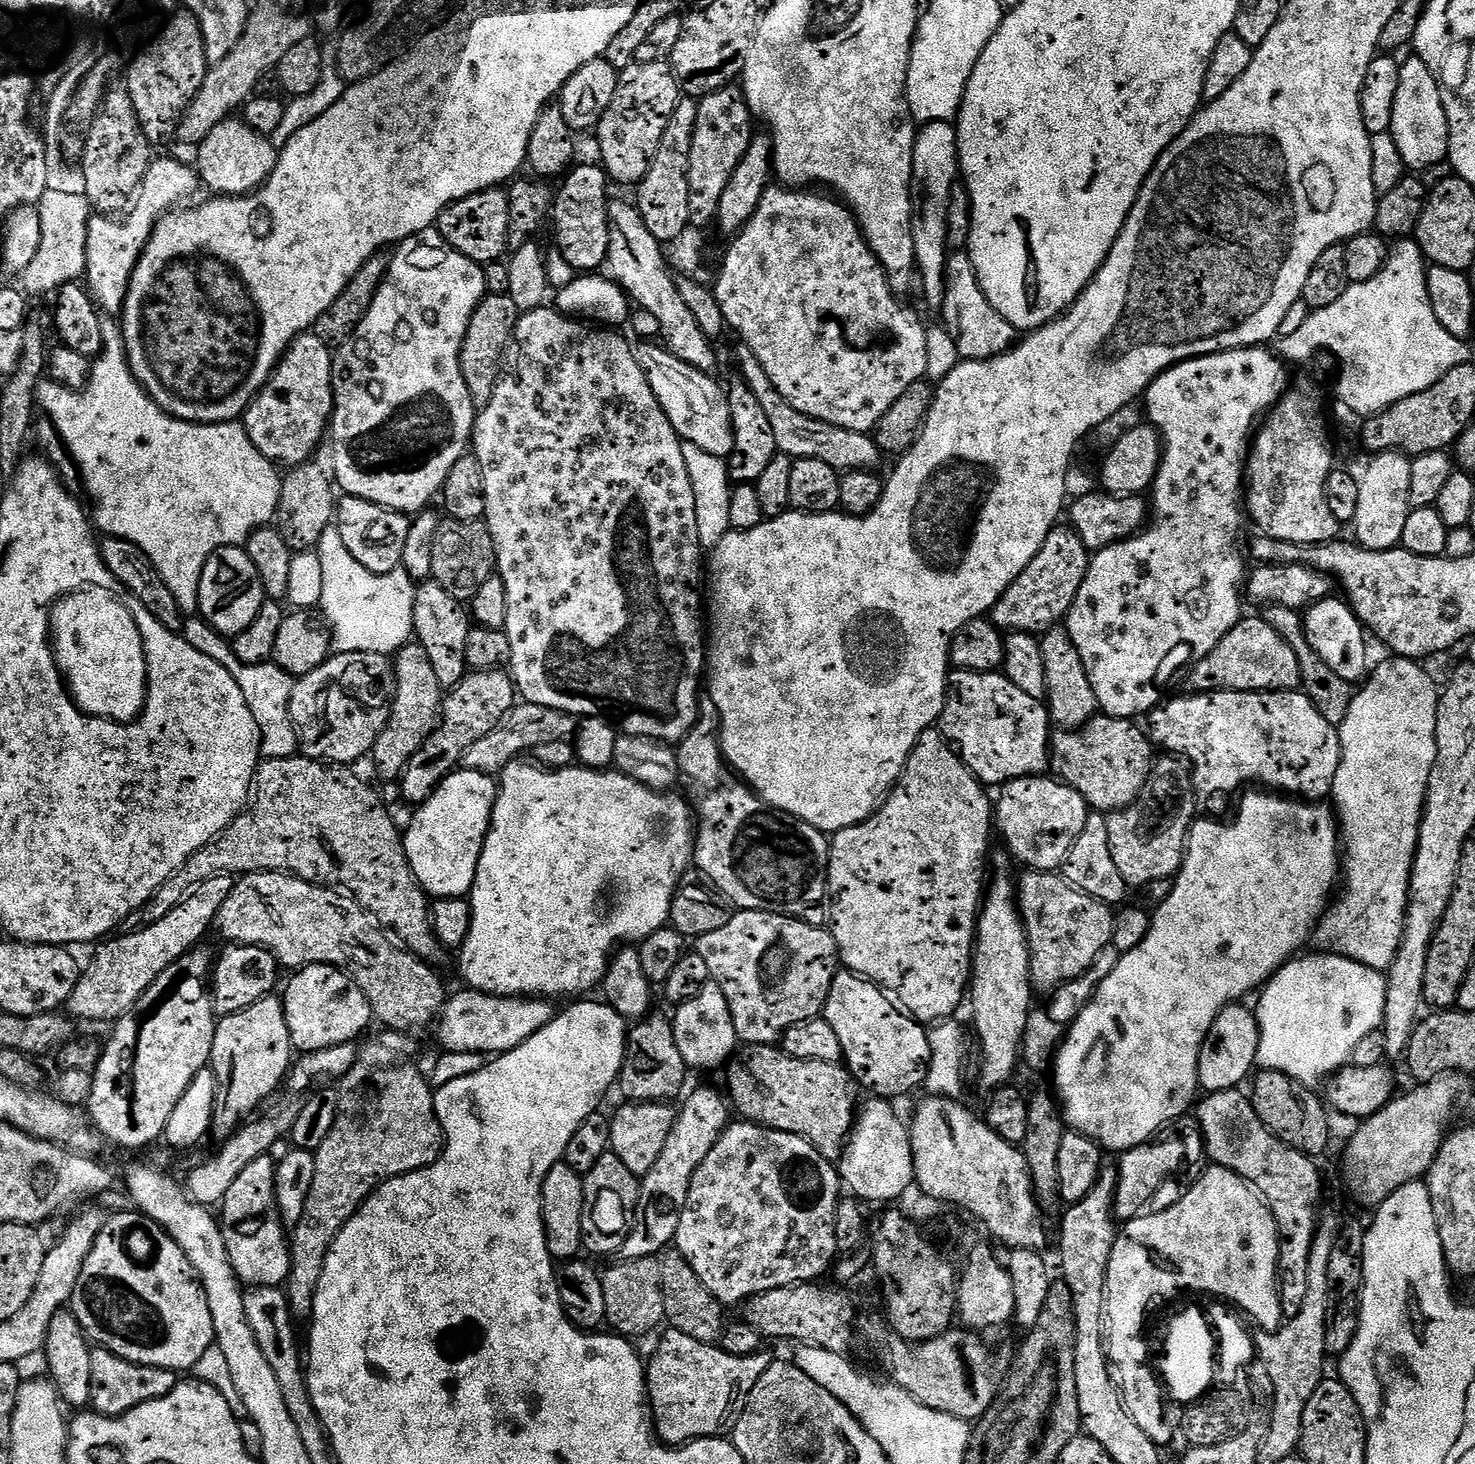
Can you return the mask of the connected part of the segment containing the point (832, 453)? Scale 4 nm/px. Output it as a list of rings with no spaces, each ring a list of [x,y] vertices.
[[[743,346],[737,348],[736,360],[740,363],[739,375],[748,383],[750,390],[754,390],[754,396],[762,405],[766,419],[774,430],[777,453],[798,460],[818,458],[818,462],[826,462],[826,466],[830,466],[835,472],[841,474],[879,469],[882,453],[869,433],[839,428],[830,422],[822,422],[818,418],[810,418],[806,414],[794,410],[794,406],[790,406],[790,402],[786,402],[786,398],[782,398],[782,394],[778,394],[778,390],[774,390],[774,382],[770,382],[766,370],[762,370],[762,362],[758,362],[758,358],[754,358],[751,350]]]

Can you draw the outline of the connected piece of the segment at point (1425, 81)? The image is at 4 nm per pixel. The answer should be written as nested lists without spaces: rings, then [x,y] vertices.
[[[1409,56],[1409,60],[1405,59],[1400,65],[1398,98],[1394,98],[1390,131],[1394,142],[1398,142],[1398,154],[1402,154],[1405,169],[1432,168],[1435,164],[1443,165],[1448,155],[1448,119],[1435,74],[1419,56]]]

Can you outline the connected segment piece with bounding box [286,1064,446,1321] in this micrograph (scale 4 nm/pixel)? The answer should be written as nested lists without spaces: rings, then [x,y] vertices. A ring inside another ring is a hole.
[[[412,1064],[374,1073],[356,1100],[341,1102],[340,1113],[335,1113],[332,1128],[314,1153],[316,1169],[304,1213],[290,1232],[292,1265],[286,1291],[288,1305],[297,1321],[311,1317],[326,1254],[342,1226],[346,1226],[348,1219],[381,1184],[419,1168],[428,1168],[440,1159],[445,1143],[429,1077],[425,1073],[423,1076]]]

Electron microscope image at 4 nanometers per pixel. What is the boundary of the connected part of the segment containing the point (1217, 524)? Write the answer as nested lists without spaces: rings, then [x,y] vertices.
[[[1264,346],[1232,348],[1229,352],[1218,352],[1210,356],[1196,356],[1192,360],[1184,360],[1173,368],[1167,368],[1161,376],[1156,377],[1142,397],[1147,423],[1160,433],[1162,441],[1160,469],[1156,472],[1156,481],[1150,489],[1150,523],[1129,540],[1112,544],[1089,559],[1088,573],[1066,617],[1068,633],[1070,638],[1074,638],[1074,646],[1078,646],[1082,666],[1086,666],[1086,678],[1090,678],[1090,686],[1096,695],[1099,711],[1105,716],[1132,720],[1140,718],[1136,716],[1142,715],[1143,712],[1151,713],[1161,703],[1160,688],[1166,687],[1175,678],[1176,671],[1184,663],[1185,665],[1189,663],[1188,652],[1193,652],[1193,657],[1196,658],[1210,654],[1210,650],[1214,650],[1214,646],[1218,646],[1218,642],[1222,642],[1222,638],[1226,638],[1226,634],[1230,634],[1232,627],[1242,619],[1240,596],[1242,600],[1242,589],[1246,584],[1246,567],[1244,568],[1244,560],[1239,556],[1239,552],[1240,531],[1244,528],[1244,520],[1246,524],[1246,465],[1250,441],[1253,439],[1258,421],[1279,402],[1280,397],[1290,387],[1288,372],[1284,369],[1285,361],[1275,351],[1272,353],[1267,352],[1268,350]]]

